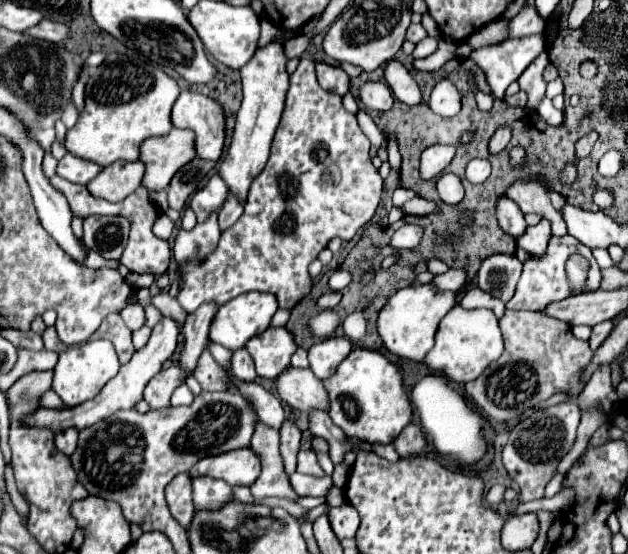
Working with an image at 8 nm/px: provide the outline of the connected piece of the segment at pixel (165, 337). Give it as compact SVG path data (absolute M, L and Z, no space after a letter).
M162 318L154 328L152 328L152 336L148 340L148 344L138 350L132 360L120 368L120 372L100 390L100 394L84 404L72 406L72 408L62 408L62 410L52 410L52 408L38 408L36 412L24 416L24 426L28 428L50 428L52 432L62 432L64 428L90 428L92 424L98 424L100 420L108 420L108 416L116 414L118 410L132 410L144 396L144 388L150 382L152 376L156 376L162 368L162 364L174 354L176 344L178 344L178 336L182 332L182 324L176 324L176 320L172 318Z

